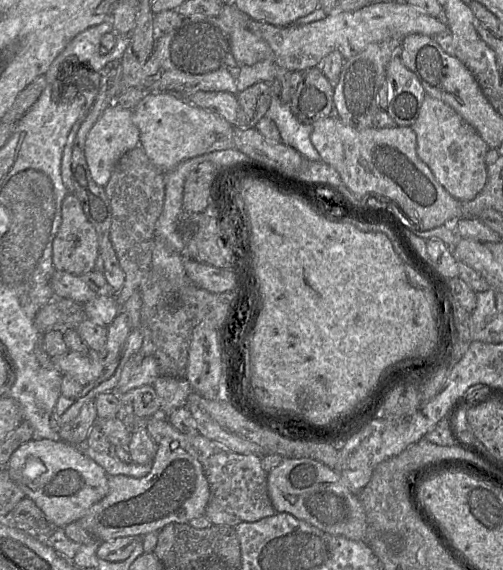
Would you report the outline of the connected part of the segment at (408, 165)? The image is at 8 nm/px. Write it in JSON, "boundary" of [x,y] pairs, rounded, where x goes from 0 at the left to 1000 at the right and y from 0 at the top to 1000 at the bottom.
{"boundary":[[[658,204],[634,209],[620,223],[616,244],[638,282],[674,304],[686,326],[712,349],[738,339],[773,349],[837,405],[897,395],[922,382],[917,354],[885,333],[831,275],[829,242],[817,223],[712,228]]]}

